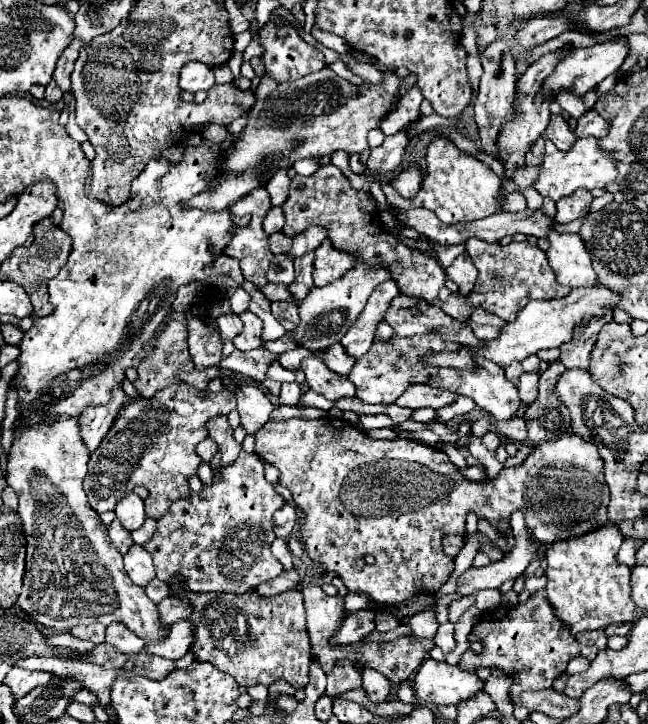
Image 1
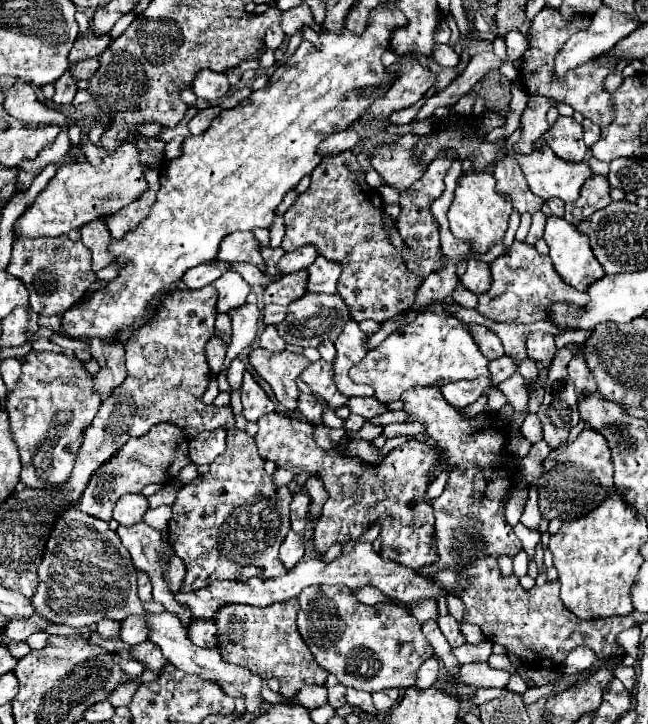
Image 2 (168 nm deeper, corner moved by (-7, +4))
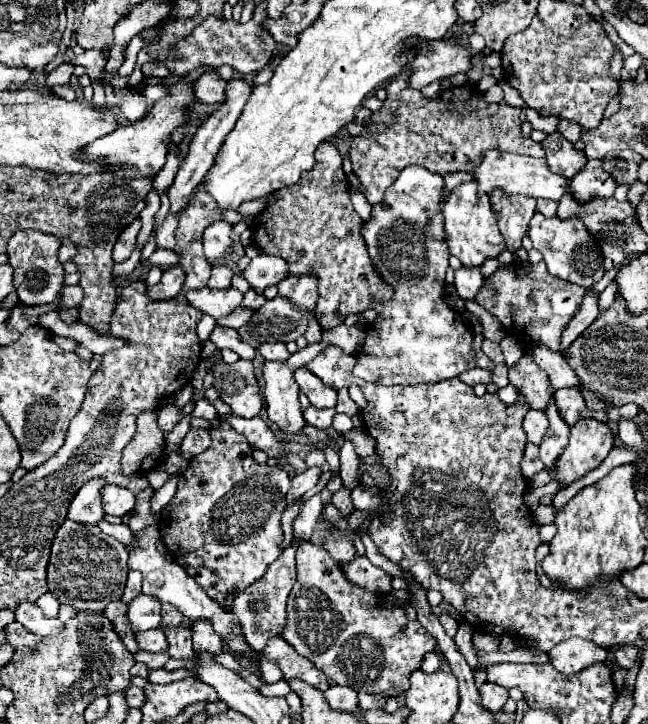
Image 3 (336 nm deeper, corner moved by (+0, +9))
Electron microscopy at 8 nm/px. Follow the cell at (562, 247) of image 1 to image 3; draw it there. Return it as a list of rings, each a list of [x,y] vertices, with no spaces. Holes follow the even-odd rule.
[[[535,212],[529,222],[529,238],[533,242],[533,248],[543,254],[551,276],[579,284],[583,288],[591,288],[605,274],[603,254],[599,254],[599,246],[591,242],[591,236],[587,234],[587,228],[579,222],[579,218],[559,220],[557,216],[547,218],[541,212]]]

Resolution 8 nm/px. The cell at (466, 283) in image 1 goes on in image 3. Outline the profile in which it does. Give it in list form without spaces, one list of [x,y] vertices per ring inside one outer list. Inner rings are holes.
[[[461,266],[459,270],[455,270],[453,286],[463,300],[473,300],[481,284],[483,284],[483,274],[479,266],[471,266],[471,268]]]

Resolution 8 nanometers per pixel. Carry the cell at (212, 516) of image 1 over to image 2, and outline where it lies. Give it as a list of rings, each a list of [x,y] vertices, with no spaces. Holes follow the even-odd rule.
[[[228,429],[226,451],[214,459],[210,471],[202,477],[192,479],[182,485],[176,493],[172,505],[172,519],[168,523],[168,543],[174,553],[186,563],[186,577],[182,581],[182,591],[196,591],[208,587],[218,579],[248,579],[248,577],[280,577],[286,573],[278,549],[282,539],[290,531],[288,505],[292,491],[288,487],[276,485],[272,475],[264,471],[264,459],[254,447],[254,439],[242,429]]]

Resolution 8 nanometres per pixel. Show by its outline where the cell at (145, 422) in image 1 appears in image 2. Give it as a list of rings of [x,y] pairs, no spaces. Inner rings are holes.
[[[160,423],[152,427],[148,435],[138,439],[130,439],[116,457],[104,463],[90,479],[90,485],[82,493],[82,501],[78,505],[80,511],[92,515],[102,521],[110,521],[114,501],[118,501],[126,493],[140,493],[148,483],[172,483],[182,467],[190,465],[188,461],[188,439],[182,431],[172,423]]]

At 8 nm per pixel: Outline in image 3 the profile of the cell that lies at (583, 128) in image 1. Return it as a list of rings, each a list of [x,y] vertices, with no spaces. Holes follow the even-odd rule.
[[[561,120],[561,124],[557,126],[557,130],[561,130],[563,136],[567,140],[571,140],[571,142],[577,142],[581,138],[581,132],[583,132],[583,128],[577,126],[577,122],[571,122],[571,120]]]

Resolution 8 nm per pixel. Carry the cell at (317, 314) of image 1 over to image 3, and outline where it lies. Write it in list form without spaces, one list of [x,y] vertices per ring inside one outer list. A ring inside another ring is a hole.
[[[275,296],[239,328],[239,336],[253,348],[261,342],[291,342],[305,334],[311,320],[317,320],[313,310],[301,310],[289,298]]]

